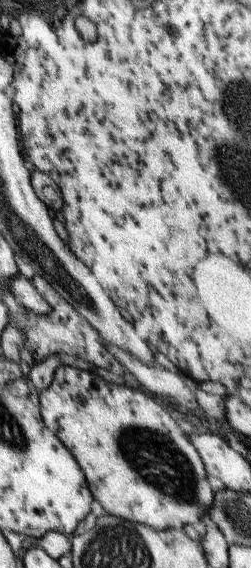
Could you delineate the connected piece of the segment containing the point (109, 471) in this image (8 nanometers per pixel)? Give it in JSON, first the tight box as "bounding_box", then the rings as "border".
{"bounding_box":[40,367,215,531],"border":[[[59,367],[53,375],[52,383],[46,389],[40,391],[40,411],[46,427],[56,434],[56,437],[70,449],[70,453],[74,455],[74,459],[76,459],[78,465],[82,467],[82,471],[84,471],[84,475],[86,475],[86,481],[90,482],[96,501],[99,501],[110,515],[124,517],[126,521],[138,521],[138,523],[144,523],[144,525],[152,525],[154,529],[164,529],[164,531],[168,531],[170,527],[180,529],[180,527],[184,527],[186,523],[192,523],[192,525],[198,523],[200,509],[206,507],[208,503],[215,501],[214,491],[210,489],[210,485],[208,485],[208,481],[206,481],[207,471],[204,471],[203,458],[200,457],[198,450],[191,440],[188,441],[186,435],[180,431],[180,427],[176,425],[176,421],[174,421],[148,393],[142,393],[142,391],[126,387],[126,385],[118,387],[118,385],[106,383],[106,381],[96,373],[80,371],[73,367]]]}

